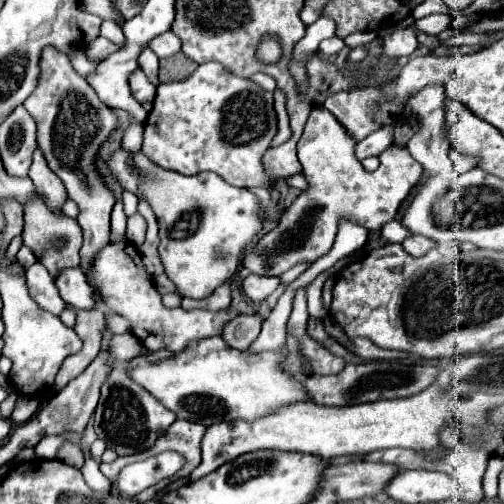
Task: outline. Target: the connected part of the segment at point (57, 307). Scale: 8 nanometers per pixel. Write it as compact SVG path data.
M40 262L26 268L26 282L28 282L32 298L36 300L36 304L42 310L56 314L56 316L62 314L62 310L66 308L66 302L60 298L58 288L54 284L54 278L50 276L50 272Z

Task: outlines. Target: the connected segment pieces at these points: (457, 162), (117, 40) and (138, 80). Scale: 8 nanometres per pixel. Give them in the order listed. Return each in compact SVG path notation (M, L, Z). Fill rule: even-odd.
M456 148L450 150L450 158L452 158L454 168L456 168L458 174L460 174L460 172L468 172L468 170L472 170L472 168L478 164L478 158L470 158L470 156L466 156L466 154L460 154Z
M104 20L104 22L102 22L102 26L100 26L100 36L108 38L112 44L118 44L120 48L126 44L126 38L124 38L122 28L120 28L116 22L112 22L112 20Z
M142 68L134 70L130 74L130 86L132 86L132 96L136 100L150 100L154 102L154 96L156 96L156 86L146 78L146 74L142 72Z

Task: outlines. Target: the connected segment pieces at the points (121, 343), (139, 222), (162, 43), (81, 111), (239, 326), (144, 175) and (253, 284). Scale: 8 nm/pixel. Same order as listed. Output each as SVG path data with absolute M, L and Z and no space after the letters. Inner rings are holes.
M126 332L122 336L112 336L112 356L118 362L128 362L132 358L138 358L142 354L142 344L136 340L132 332Z
M134 214L128 218L128 242L132 242L134 246L142 246L144 238L146 238L146 218L142 218L140 214Z
M164 32L156 38L152 38L152 42L148 46L158 58L170 58L176 52L180 52L180 40L172 32Z
M46 46L40 54L38 86L24 100L24 108L38 124L38 148L42 150L48 166L56 176L62 178L68 196L80 208L78 224L84 234L84 244L80 248L80 268L88 276L96 254L110 242L110 212L114 206L114 194L98 176L94 158L100 144L118 126L118 120L112 110L104 106L100 98L96 98L96 92L88 86L88 82L76 74L66 54L52 46Z
M244 314L244 318L238 318L228 326L228 334L224 334L226 344L238 350L248 350L252 342L258 338L262 328L262 318L260 314Z
M124 148L112 152L106 166L124 190L136 194L138 200L146 200L154 210L162 240L160 258L180 296L194 300L208 298L236 272L244 248L262 230L258 198L246 188L224 182L218 174L200 172L184 176L150 162L142 150L130 154ZM154 180L164 180L156 186L156 192Z
M250 274L248 278L244 278L244 294L252 300L252 302L262 302L266 300L280 284L280 278L276 276L256 276L256 274Z

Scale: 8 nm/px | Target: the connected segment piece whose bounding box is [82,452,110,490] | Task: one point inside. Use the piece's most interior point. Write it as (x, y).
(94, 477)

